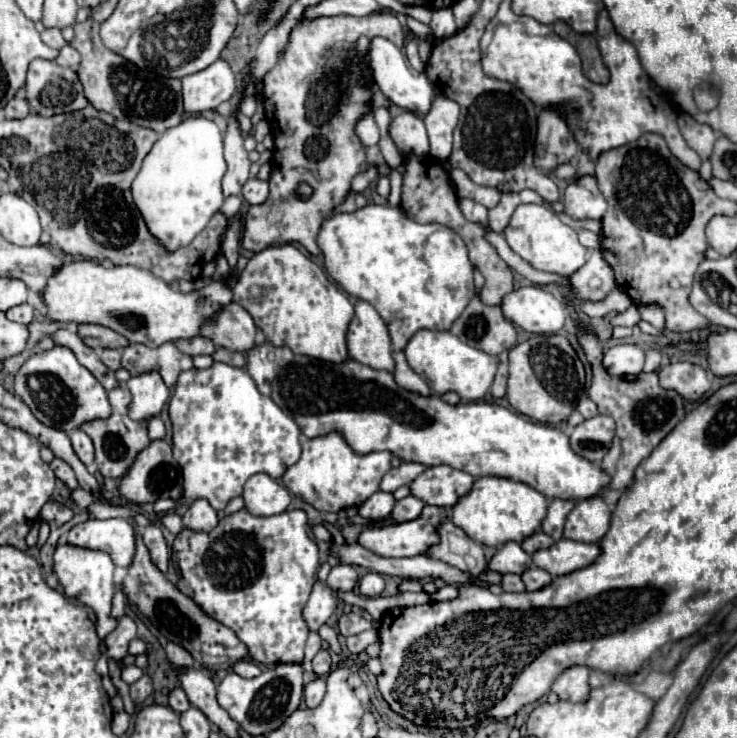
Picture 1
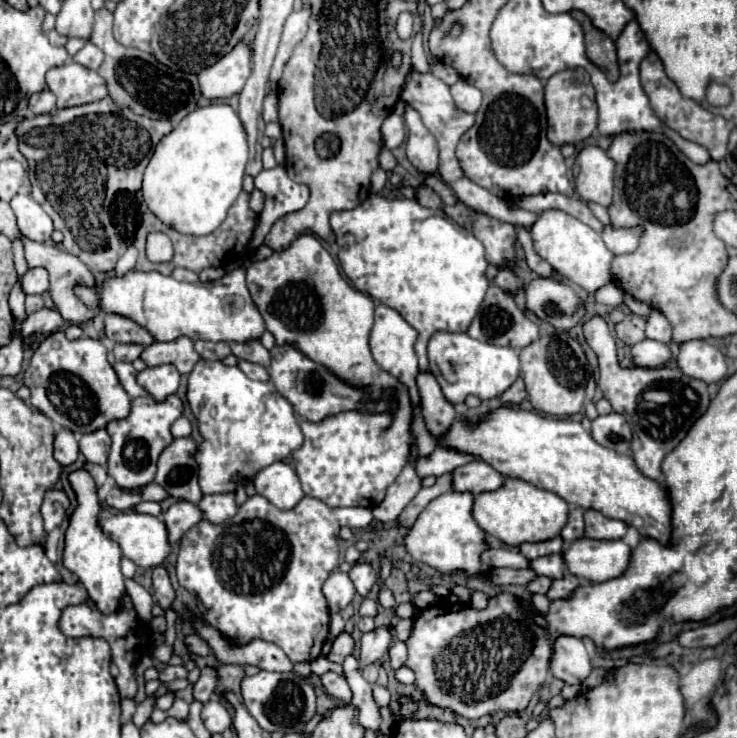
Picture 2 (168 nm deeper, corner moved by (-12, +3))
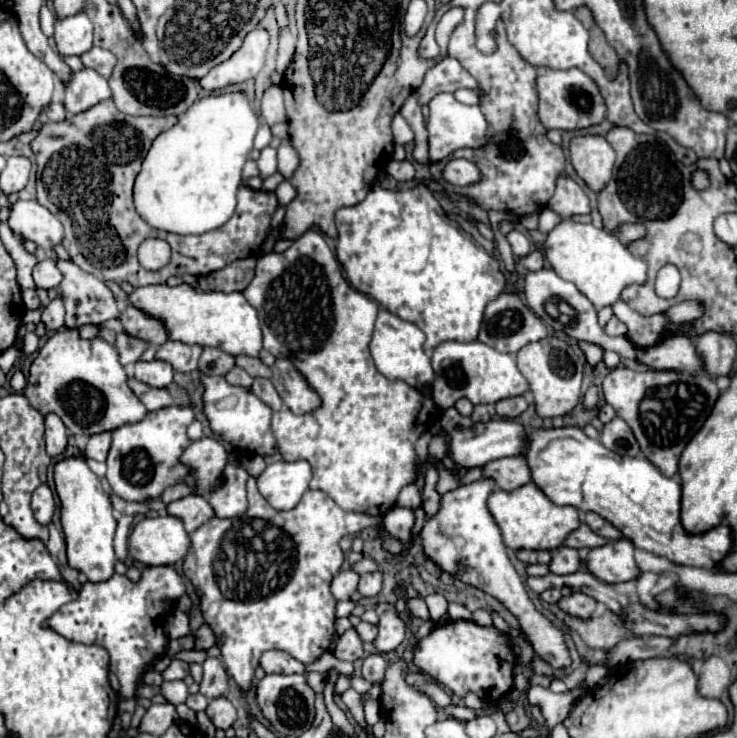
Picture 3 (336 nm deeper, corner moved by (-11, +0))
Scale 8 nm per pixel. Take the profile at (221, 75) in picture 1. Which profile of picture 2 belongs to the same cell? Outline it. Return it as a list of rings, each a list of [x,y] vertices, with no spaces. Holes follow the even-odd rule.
[[[240,41],[232,53],[224,55],[220,61],[210,65],[198,75],[202,95],[206,99],[228,99],[244,87],[252,71],[252,51]]]

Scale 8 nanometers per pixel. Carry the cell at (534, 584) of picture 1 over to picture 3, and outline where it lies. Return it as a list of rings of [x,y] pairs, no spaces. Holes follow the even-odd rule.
[[[573,592],[573,594],[569,594],[569,596],[563,596],[563,598],[557,602],[557,606],[559,606],[563,612],[571,614],[571,616],[589,618],[591,612],[595,610],[597,602],[595,602],[591,596],[583,594],[583,592]]]

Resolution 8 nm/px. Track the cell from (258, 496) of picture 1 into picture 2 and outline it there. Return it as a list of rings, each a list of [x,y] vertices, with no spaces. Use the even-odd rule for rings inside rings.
[[[284,461],[264,467],[256,475],[254,487],[258,495],[266,497],[278,509],[292,509],[304,497],[296,469]]]

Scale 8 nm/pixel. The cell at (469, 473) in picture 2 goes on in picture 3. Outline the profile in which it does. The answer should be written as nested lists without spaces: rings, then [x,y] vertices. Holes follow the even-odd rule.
[[[513,456],[513,458],[499,458],[487,462],[483,466],[483,478],[495,480],[499,490],[515,490],[531,482],[531,472],[523,456]]]

